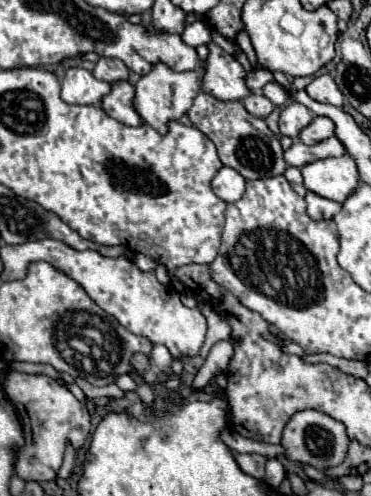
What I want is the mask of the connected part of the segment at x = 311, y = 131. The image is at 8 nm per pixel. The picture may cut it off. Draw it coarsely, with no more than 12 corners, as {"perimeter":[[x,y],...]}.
{"perimeter":[[316,117],[302,129],[300,141],[314,145],[334,135],[328,117]]}

